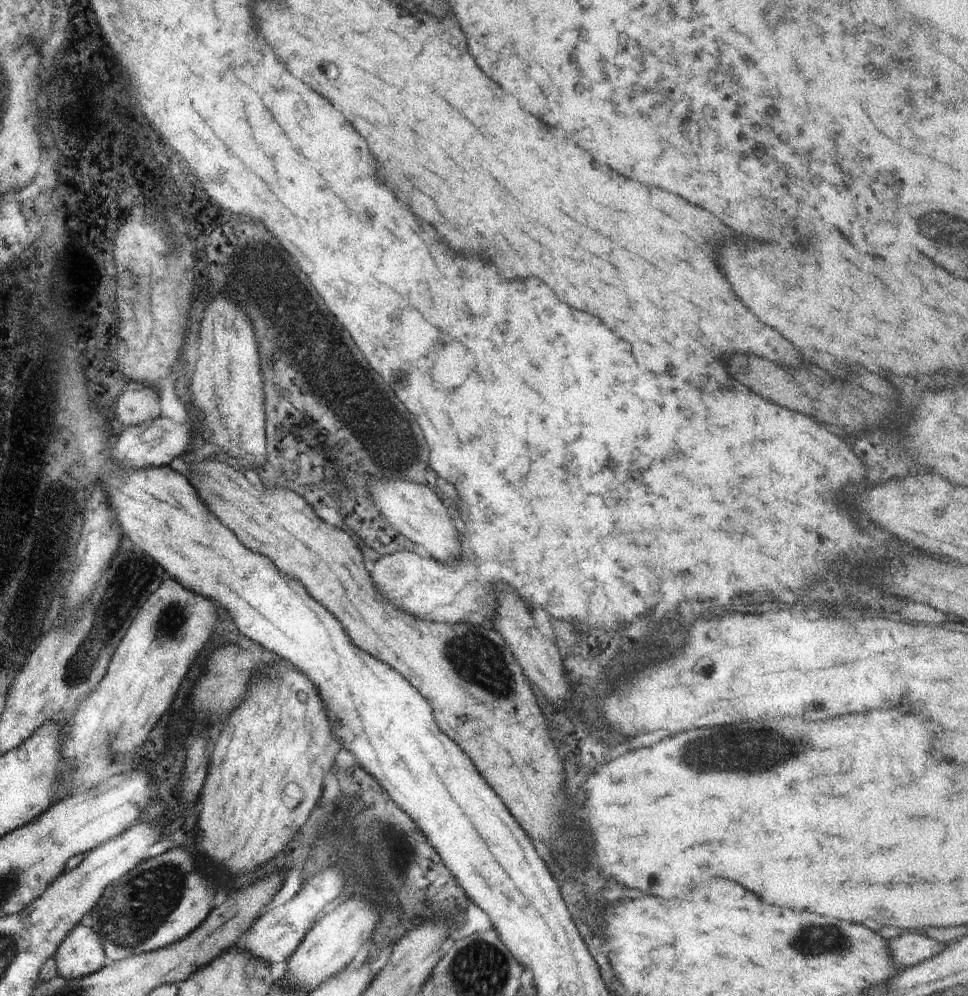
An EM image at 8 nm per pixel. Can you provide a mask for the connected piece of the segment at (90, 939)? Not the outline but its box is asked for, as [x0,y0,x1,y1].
[54,923,108,979]

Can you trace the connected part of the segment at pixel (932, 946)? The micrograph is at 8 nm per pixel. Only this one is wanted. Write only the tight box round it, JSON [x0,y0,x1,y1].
[887,934,945,968]

